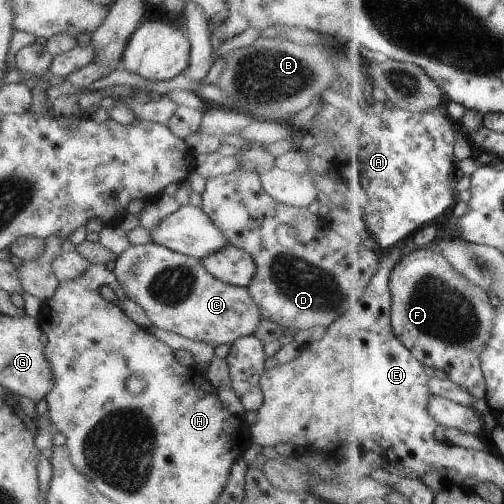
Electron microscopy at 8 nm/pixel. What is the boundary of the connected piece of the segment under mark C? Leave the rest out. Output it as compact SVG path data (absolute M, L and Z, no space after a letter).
M160 244L132 245L118 255L114 274L122 286L127 298L140 304L153 326L182 335L196 342L206 342L217 347L230 344L242 336L254 335L261 315L249 288L232 286L211 276L201 264L201 260L192 256L173 252Z

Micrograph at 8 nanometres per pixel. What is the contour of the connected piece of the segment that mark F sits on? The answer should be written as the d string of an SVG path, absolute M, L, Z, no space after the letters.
M428 247L406 256L393 271L393 328L406 347L426 366L442 370L448 379L485 403L488 396L482 370L482 350L492 338L496 308L480 284L474 284L438 250Z

